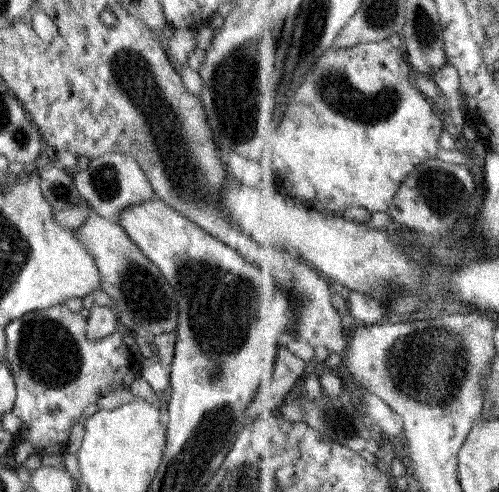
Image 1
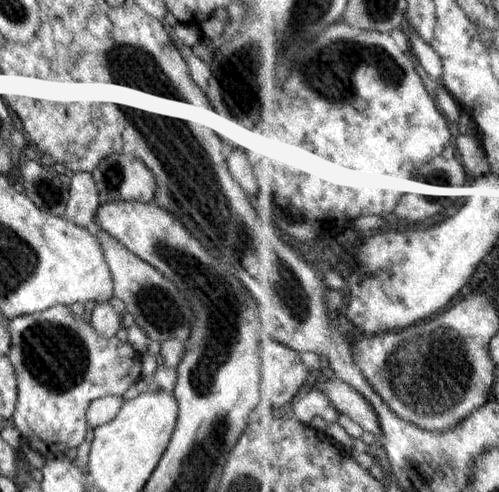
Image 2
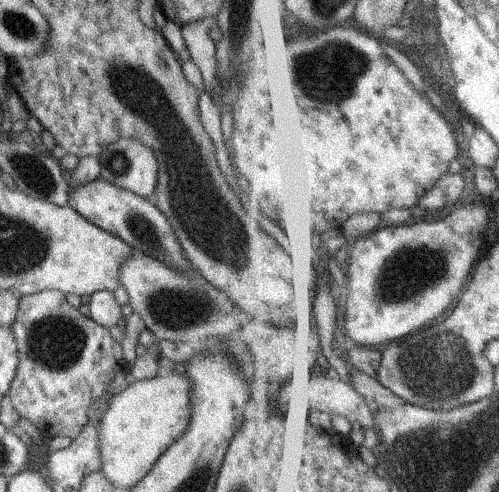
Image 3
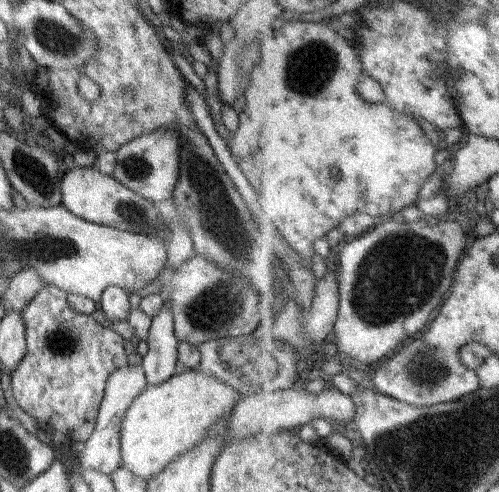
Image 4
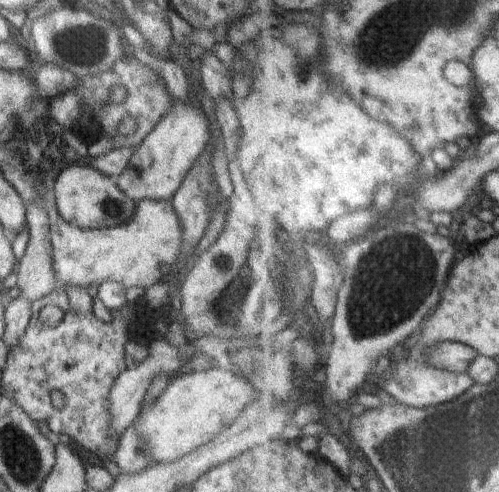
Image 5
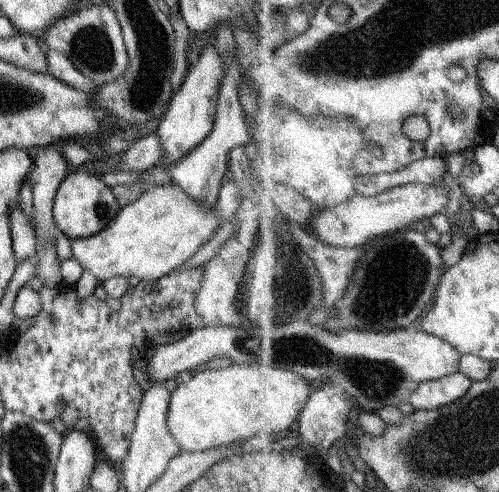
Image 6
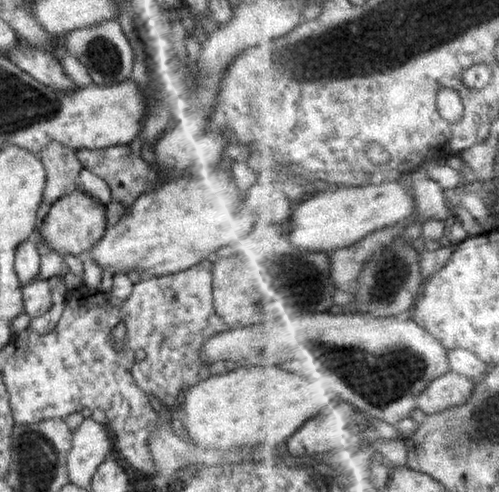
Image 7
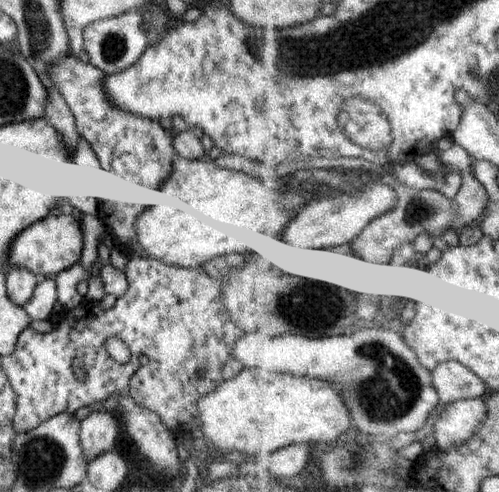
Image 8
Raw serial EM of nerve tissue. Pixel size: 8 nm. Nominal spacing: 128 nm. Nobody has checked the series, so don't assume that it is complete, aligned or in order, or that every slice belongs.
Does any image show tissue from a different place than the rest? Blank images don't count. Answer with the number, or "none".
none

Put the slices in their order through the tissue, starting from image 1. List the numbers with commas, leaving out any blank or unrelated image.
1, 2, 3, 4, 5, 6, 7, 8

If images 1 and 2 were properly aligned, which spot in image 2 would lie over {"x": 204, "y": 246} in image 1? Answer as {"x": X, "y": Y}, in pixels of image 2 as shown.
{"x": 203, "y": 252}

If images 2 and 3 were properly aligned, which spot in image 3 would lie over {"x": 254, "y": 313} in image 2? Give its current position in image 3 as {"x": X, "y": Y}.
{"x": 245, "y": 307}

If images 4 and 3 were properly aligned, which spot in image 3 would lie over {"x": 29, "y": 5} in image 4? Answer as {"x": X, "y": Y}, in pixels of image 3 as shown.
{"x": 20, "y": 5}

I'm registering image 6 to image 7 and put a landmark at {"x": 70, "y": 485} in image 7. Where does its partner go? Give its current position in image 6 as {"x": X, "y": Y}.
{"x": 68, "y": 480}

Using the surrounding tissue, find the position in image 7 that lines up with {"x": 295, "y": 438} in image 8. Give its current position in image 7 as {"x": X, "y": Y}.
{"x": 302, "y": 428}

